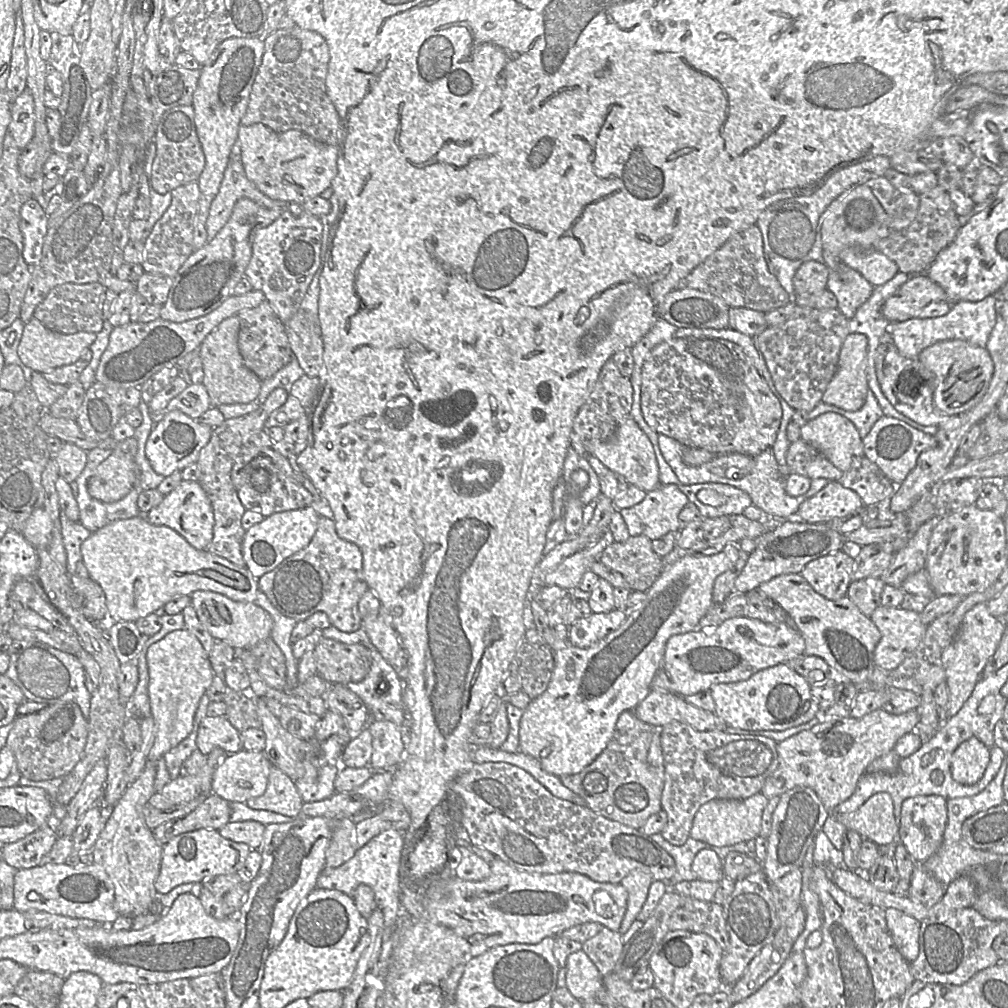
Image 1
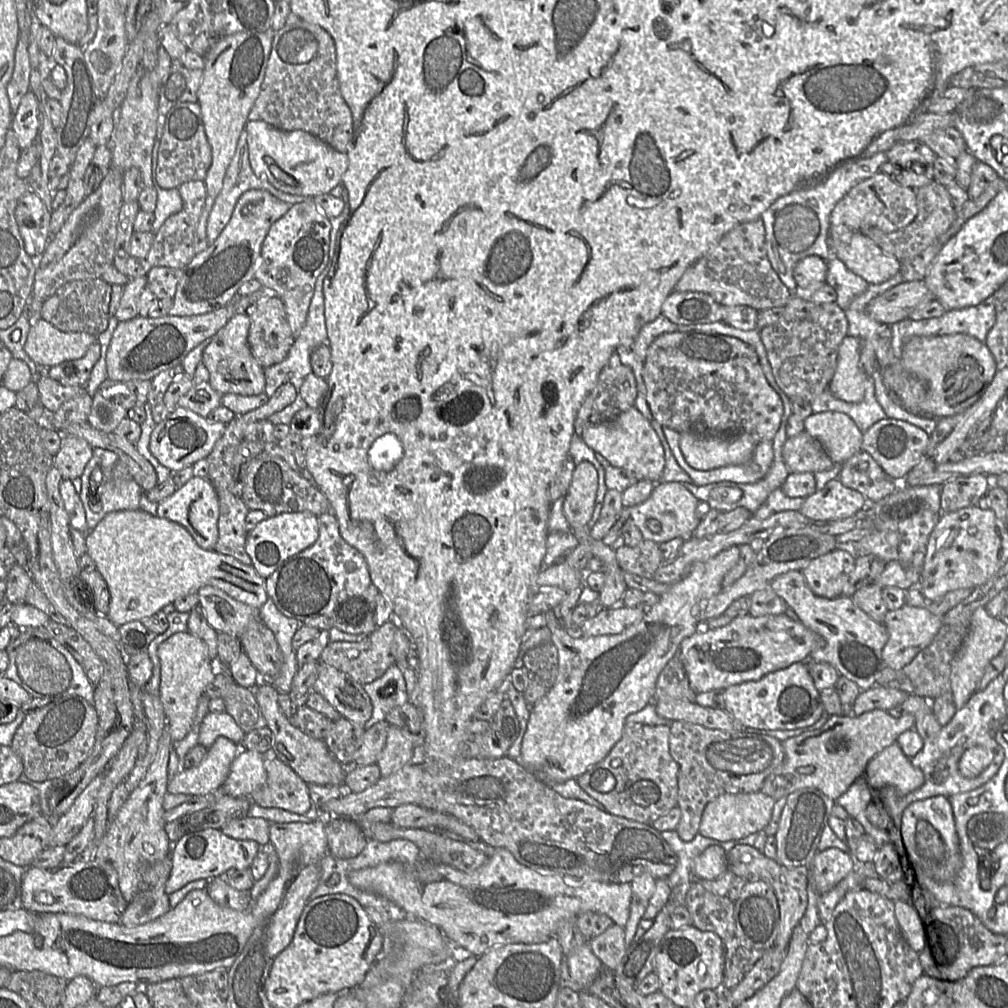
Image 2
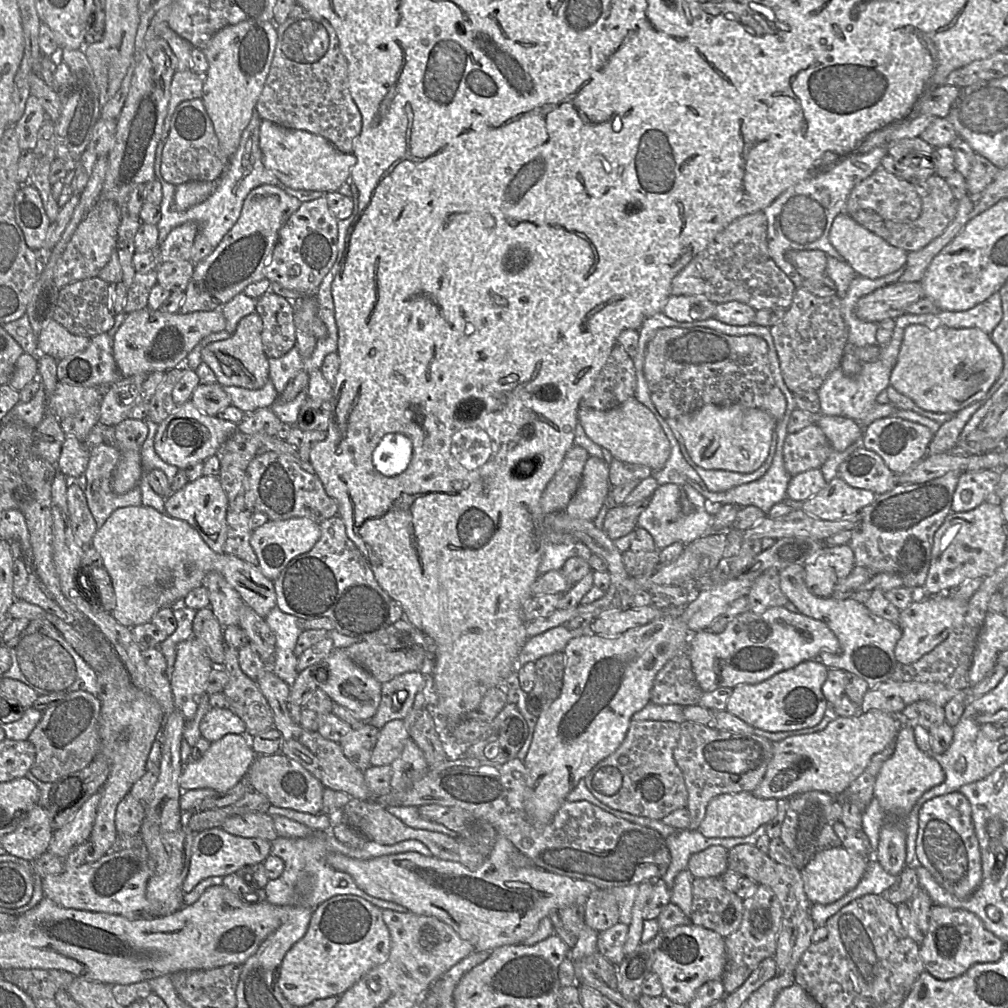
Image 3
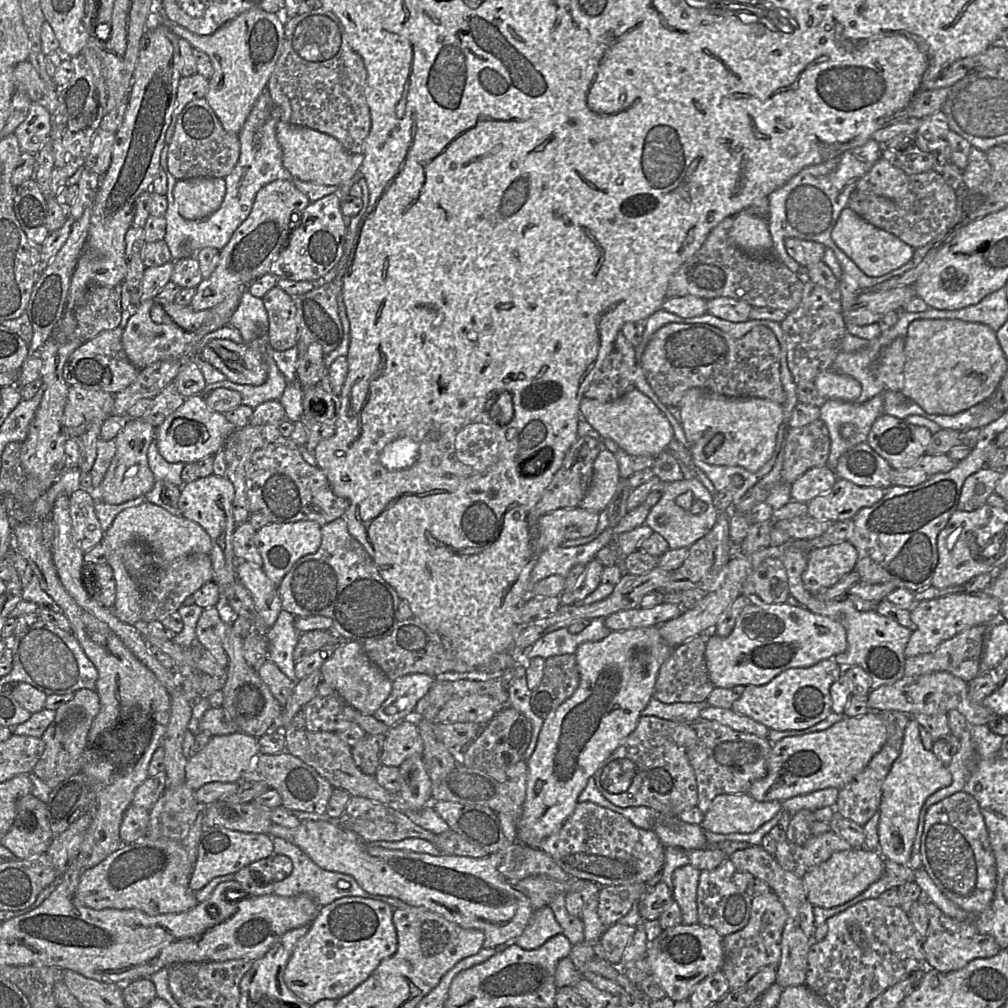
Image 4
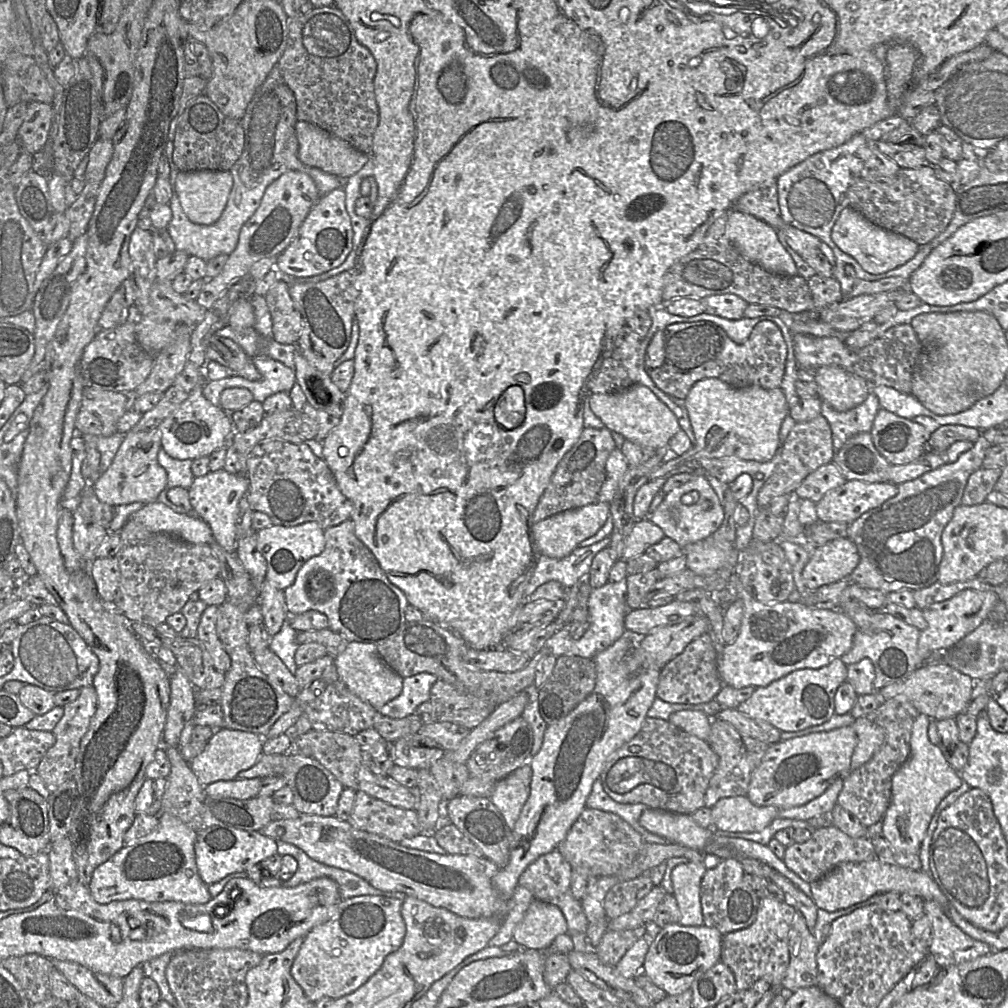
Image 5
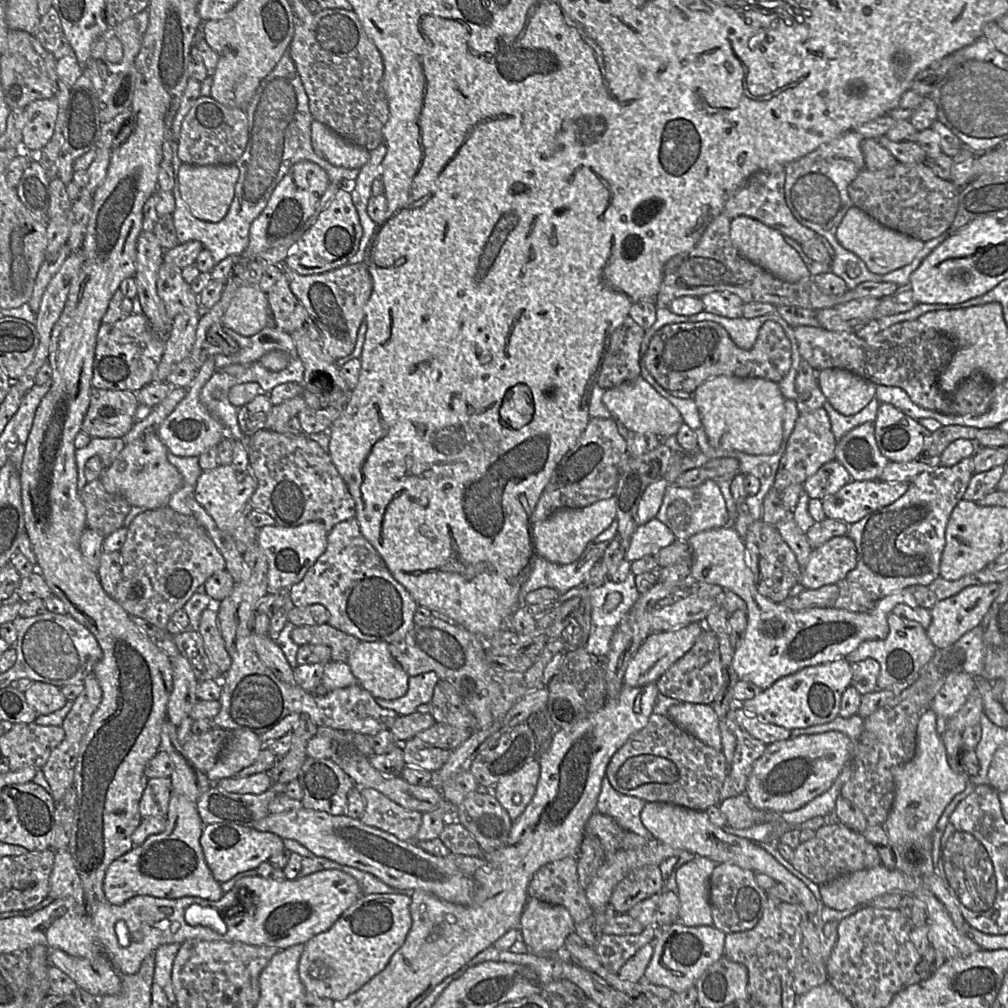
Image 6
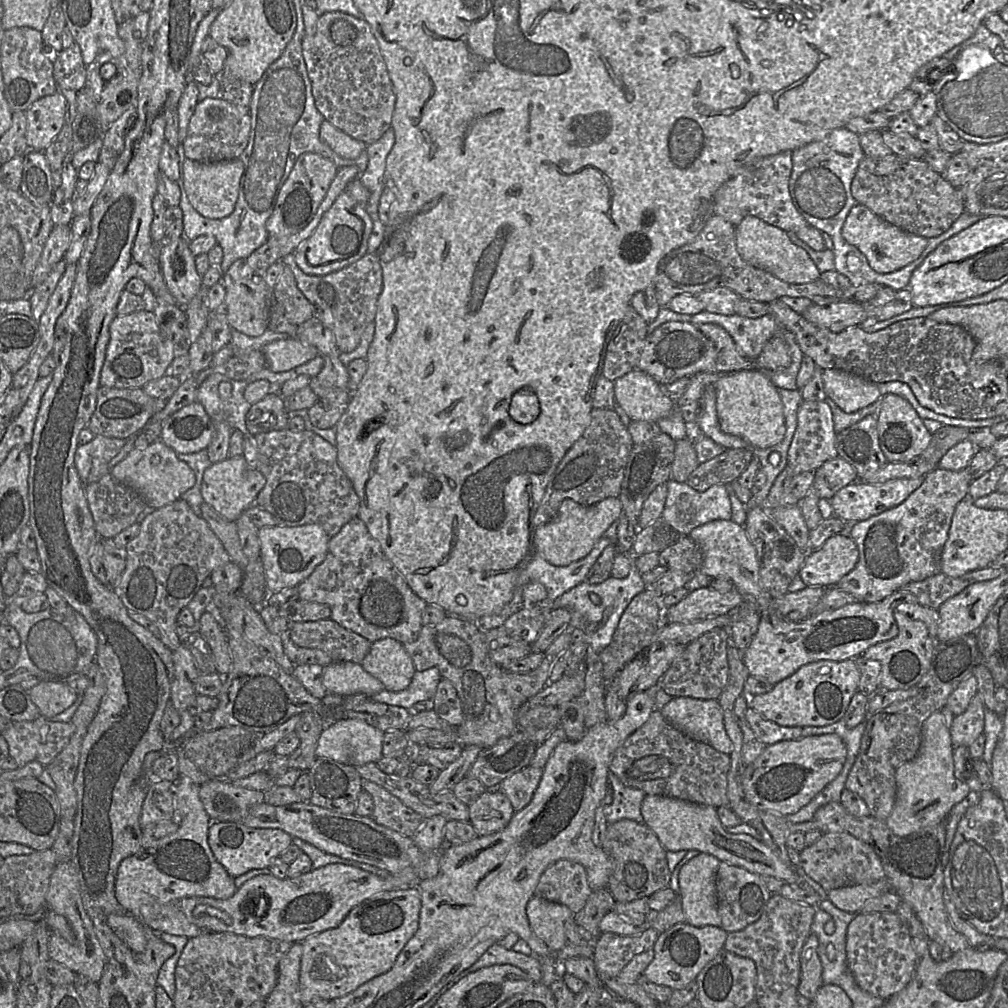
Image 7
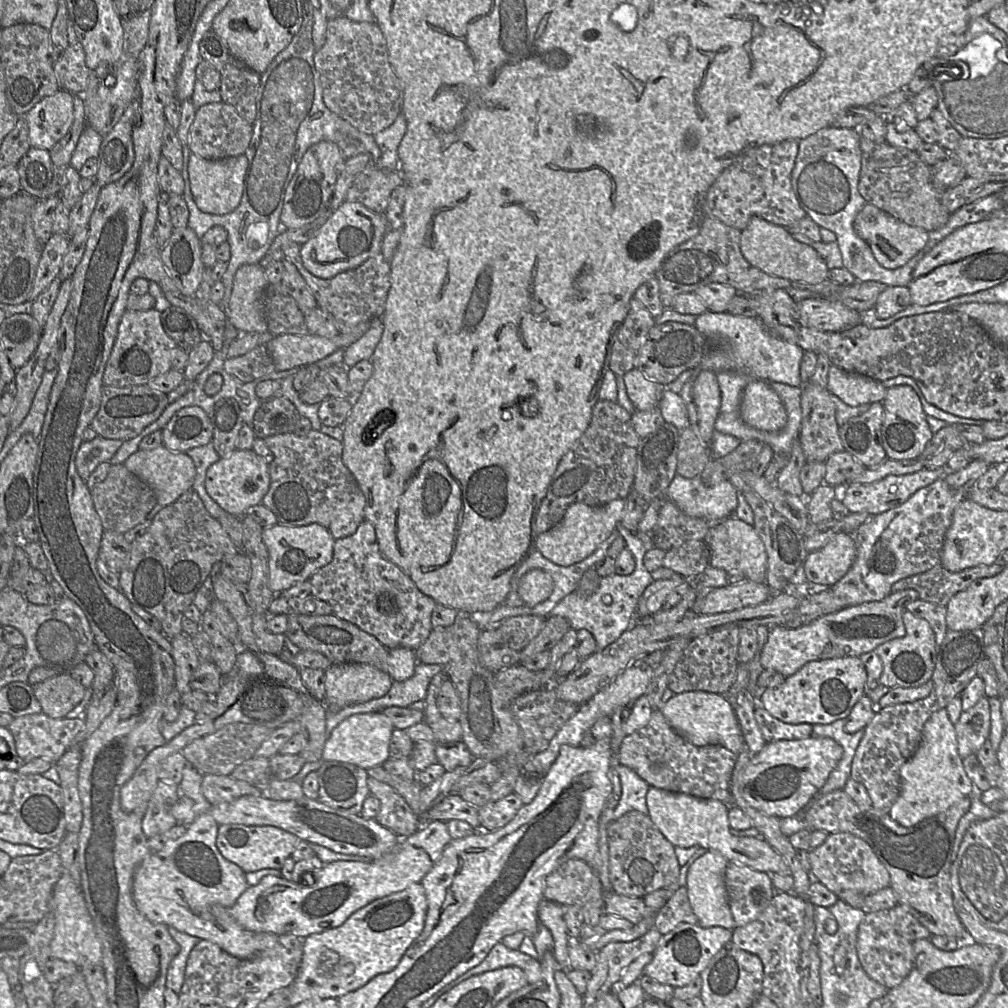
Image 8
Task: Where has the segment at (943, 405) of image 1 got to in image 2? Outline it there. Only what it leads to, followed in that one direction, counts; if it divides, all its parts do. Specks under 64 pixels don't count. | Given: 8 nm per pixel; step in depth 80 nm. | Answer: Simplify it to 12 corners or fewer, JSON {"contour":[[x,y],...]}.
{"contour":[[962,333],[911,337],[904,370],[927,382],[921,411],[954,416],[996,373]]}

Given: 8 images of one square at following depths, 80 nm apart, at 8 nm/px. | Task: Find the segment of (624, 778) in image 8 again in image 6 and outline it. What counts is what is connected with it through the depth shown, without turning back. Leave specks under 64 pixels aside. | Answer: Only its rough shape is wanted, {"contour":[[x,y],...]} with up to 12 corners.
{"contour":[[604,777],[596,812],[624,830],[655,839],[640,819],[647,802],[617,792]]}

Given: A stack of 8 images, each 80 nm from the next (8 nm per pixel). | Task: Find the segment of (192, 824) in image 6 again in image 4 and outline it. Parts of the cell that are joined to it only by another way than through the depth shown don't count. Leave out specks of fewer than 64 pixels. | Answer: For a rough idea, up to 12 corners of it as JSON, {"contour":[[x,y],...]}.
{"contour":[[173,840],[123,844],[85,870],[76,898],[150,916],[198,904]]}

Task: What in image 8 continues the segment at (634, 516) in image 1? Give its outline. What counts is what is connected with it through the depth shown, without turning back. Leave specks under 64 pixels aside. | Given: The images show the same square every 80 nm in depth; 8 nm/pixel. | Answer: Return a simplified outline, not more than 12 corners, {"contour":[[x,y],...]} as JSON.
{"contour":[[676,474],[666,498],[686,515],[711,523],[734,515],[728,480],[706,486]]}

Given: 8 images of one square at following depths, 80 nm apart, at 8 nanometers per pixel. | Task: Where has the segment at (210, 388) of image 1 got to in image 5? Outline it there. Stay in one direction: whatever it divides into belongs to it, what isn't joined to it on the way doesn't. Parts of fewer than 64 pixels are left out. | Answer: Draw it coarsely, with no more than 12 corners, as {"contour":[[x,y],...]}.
{"contour":[[214,333],[206,345],[207,361],[234,375],[257,381],[253,359],[233,340]]}

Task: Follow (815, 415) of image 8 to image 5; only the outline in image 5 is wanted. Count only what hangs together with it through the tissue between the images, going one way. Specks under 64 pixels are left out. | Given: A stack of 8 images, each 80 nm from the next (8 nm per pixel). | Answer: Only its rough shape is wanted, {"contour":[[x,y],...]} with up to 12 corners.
{"contour":[[822,414],[796,423],[779,464],[758,493],[759,509],[794,493],[833,459]]}

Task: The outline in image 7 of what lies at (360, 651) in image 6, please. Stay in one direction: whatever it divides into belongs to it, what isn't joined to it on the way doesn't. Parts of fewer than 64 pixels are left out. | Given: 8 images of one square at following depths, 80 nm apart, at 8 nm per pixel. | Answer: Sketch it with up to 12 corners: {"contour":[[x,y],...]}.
{"contour":[[371,644],[362,668],[385,690],[405,690],[416,670],[403,644]]}

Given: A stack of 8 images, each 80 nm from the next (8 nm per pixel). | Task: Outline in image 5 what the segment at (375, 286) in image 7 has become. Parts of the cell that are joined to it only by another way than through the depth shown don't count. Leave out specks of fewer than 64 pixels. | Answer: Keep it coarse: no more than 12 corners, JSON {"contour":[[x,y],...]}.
{"contour":[[353,270],[290,281],[298,348],[331,375],[347,350],[358,292]]}

